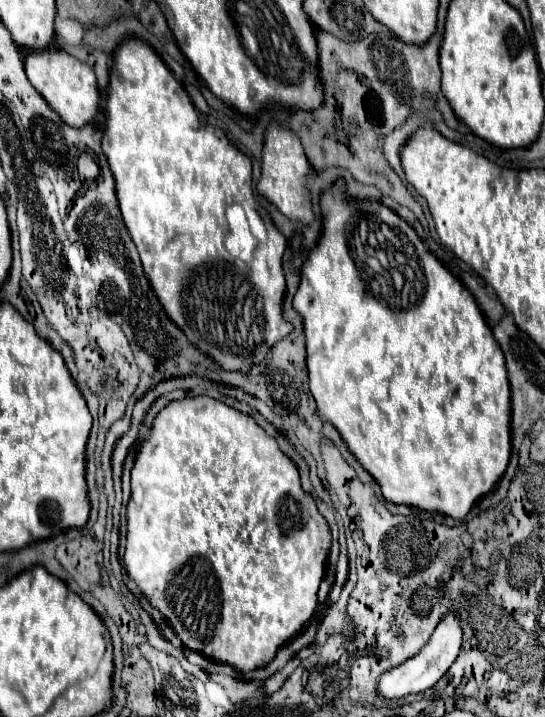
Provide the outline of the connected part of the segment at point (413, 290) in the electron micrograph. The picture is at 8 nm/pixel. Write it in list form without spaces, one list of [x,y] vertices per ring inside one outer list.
[[[337,179],[329,189],[321,193],[319,205],[323,215],[321,239],[317,243],[317,249],[309,253],[309,259],[301,267],[299,291],[293,297],[293,309],[303,319],[309,387],[317,401],[319,417],[325,417],[339,431],[339,435],[343,437],[355,459],[379,483],[383,497],[387,501],[417,507],[423,511],[439,511],[453,519],[465,519],[475,501],[495,487],[495,483],[509,465],[511,407],[509,407],[509,380],[505,355],[501,355],[501,347],[497,347],[491,327],[485,321],[483,313],[479,311],[473,295],[427,251],[415,229],[407,221],[403,221],[395,211],[391,211],[381,203],[371,201],[373,211],[367,213],[367,209],[363,207],[367,205],[367,201],[351,197],[347,193],[347,185],[343,179]]]

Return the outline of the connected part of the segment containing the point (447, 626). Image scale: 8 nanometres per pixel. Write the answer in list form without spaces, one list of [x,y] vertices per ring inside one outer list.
[[[451,609],[443,617],[443,621],[437,625],[433,637],[421,649],[421,653],[417,653],[413,659],[409,659],[403,665],[381,675],[381,679],[377,683],[377,695],[387,701],[393,701],[393,699],[401,699],[411,693],[423,693],[423,691],[431,689],[447,673],[447,669],[455,663],[455,659],[461,651],[461,641],[463,641],[463,619],[455,609]]]

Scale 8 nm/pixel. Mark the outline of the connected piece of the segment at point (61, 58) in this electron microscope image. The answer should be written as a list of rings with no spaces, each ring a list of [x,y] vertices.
[[[59,49],[33,51],[25,57],[25,71],[31,85],[45,97],[45,101],[63,117],[71,127],[83,127],[97,115],[99,109],[99,89],[93,75],[93,69],[69,53]]]

